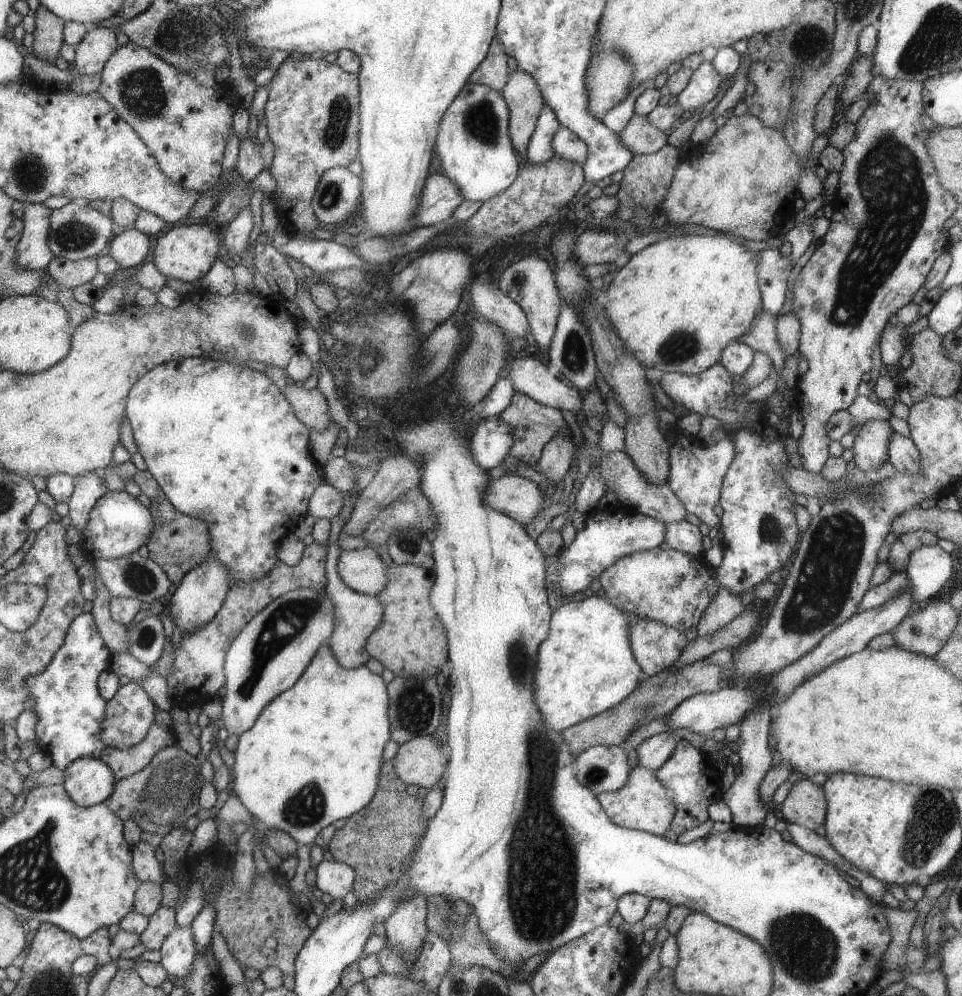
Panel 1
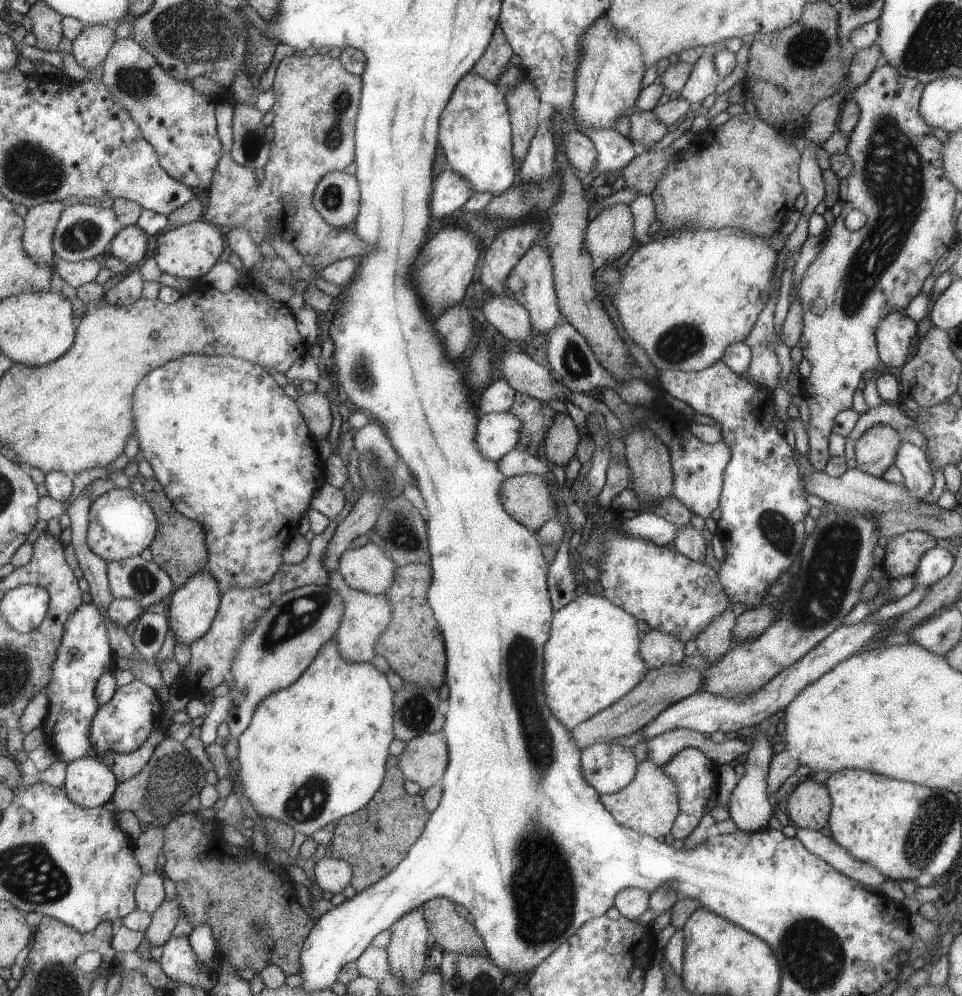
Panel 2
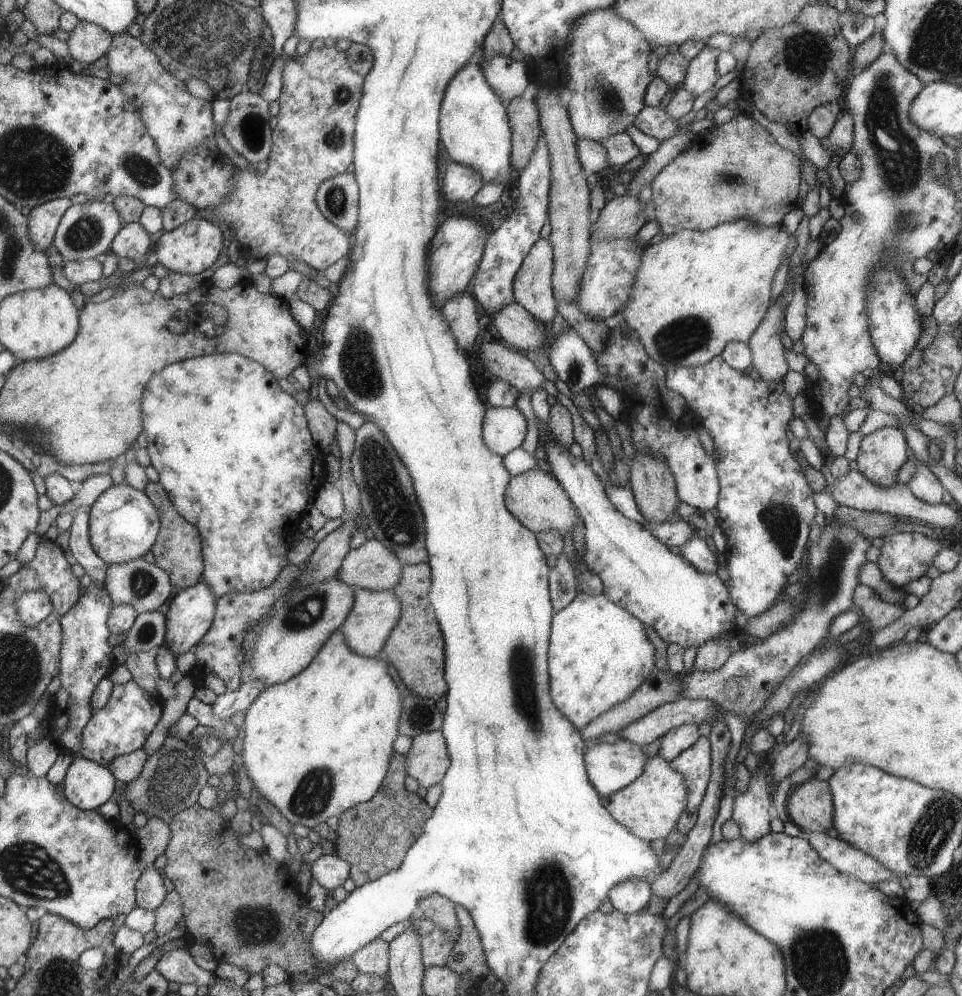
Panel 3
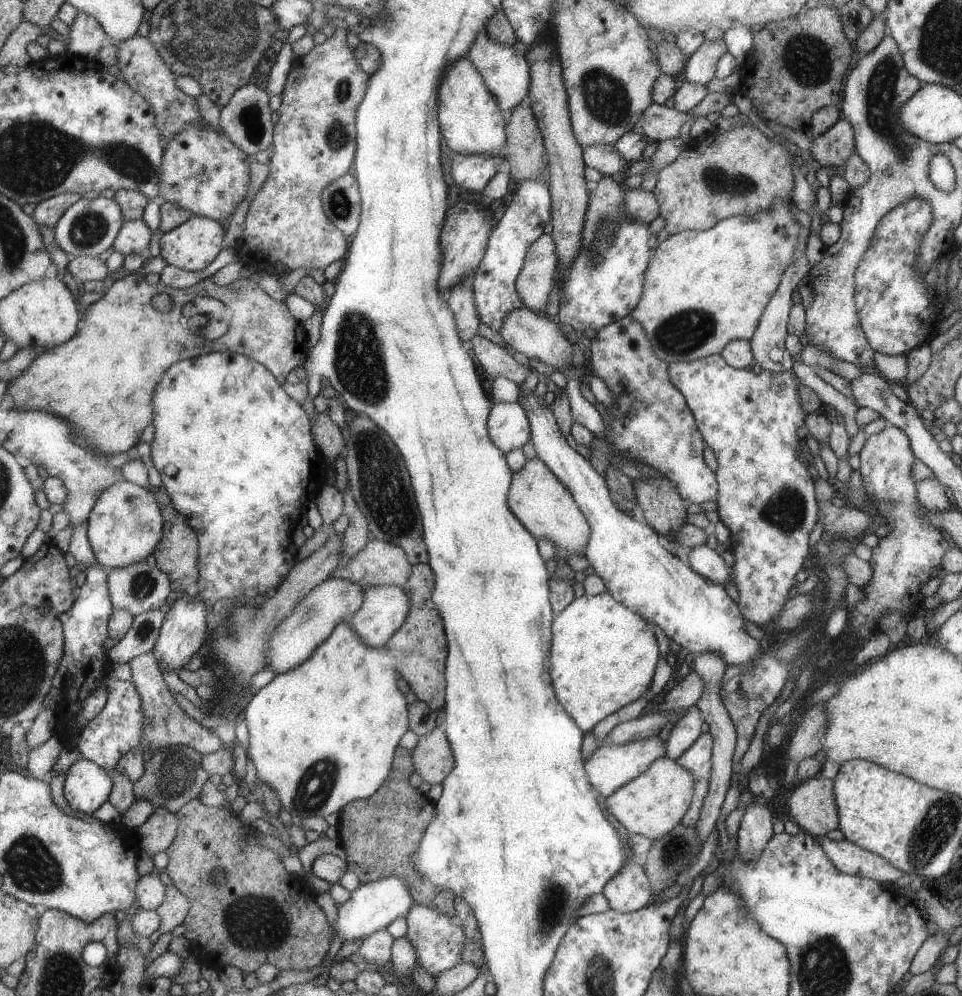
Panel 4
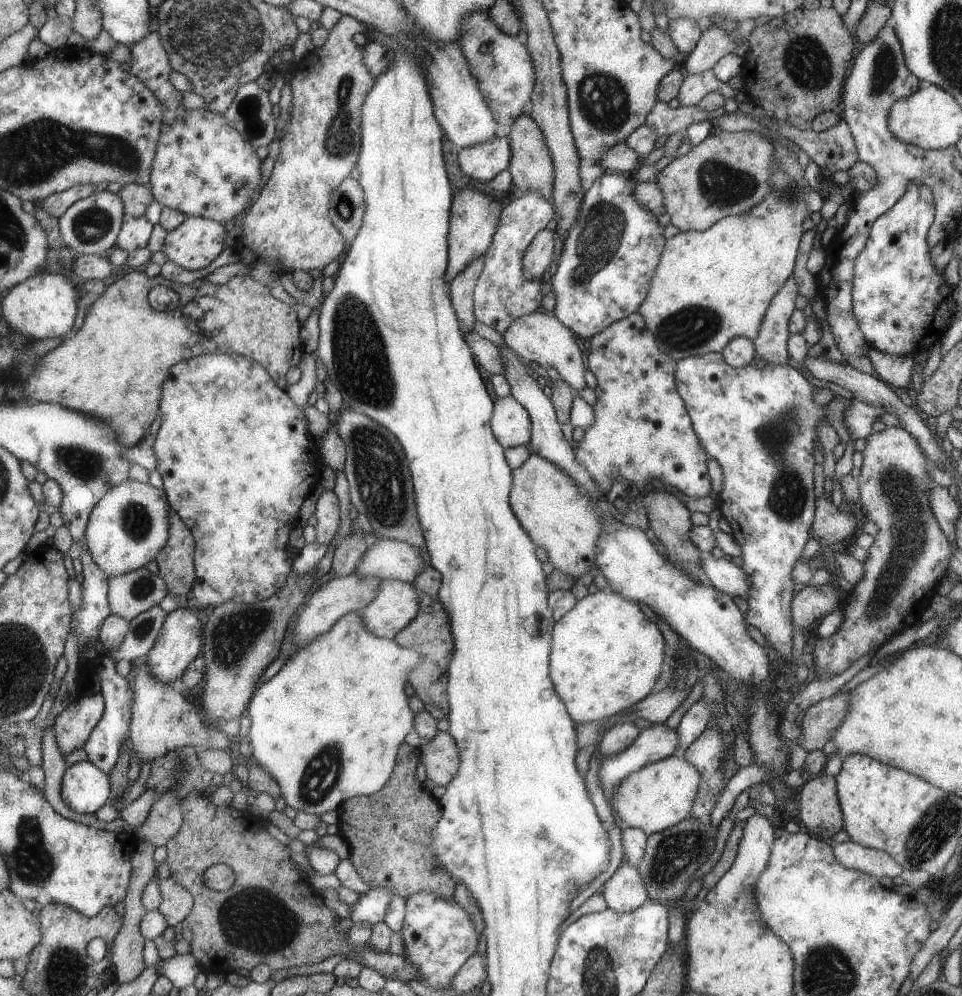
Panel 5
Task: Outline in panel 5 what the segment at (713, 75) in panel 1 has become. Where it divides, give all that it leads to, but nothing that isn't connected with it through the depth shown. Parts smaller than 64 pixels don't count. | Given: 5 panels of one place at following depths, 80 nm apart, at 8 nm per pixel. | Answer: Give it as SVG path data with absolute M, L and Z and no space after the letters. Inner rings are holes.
M714 21L701 32L694 50L684 56L683 68L689 75L709 70L722 56L731 53L735 45L728 31Z

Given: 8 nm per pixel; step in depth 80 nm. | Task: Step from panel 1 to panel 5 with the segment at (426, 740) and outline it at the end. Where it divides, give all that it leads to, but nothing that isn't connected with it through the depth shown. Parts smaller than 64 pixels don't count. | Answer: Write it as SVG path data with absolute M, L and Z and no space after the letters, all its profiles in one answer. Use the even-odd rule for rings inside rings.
M439 731L433 739L421 742L419 748L426 778L436 786L445 787L459 768L460 754L454 738L448 732Z

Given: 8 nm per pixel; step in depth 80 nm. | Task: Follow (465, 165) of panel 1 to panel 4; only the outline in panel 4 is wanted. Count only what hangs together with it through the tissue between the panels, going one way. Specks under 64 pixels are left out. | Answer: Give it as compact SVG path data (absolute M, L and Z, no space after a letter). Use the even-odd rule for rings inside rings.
M466 56L455 59L446 68L438 84L438 107L443 142L453 152L458 155L501 156L506 144L507 122L495 96Z

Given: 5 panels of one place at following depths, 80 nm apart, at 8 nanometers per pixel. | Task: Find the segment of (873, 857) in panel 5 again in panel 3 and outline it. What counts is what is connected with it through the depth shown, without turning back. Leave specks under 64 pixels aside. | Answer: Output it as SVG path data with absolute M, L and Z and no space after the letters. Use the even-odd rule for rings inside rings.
M802 833L802 838L808 840L818 855L838 869L840 873L874 886L878 882L896 878L895 874L887 870L878 860L853 848L844 840L831 838L825 833Z

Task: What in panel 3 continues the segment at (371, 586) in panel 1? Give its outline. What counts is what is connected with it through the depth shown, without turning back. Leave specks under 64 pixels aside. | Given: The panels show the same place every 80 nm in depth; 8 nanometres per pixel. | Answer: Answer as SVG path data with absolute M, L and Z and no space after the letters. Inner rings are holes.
M376 538L367 539L360 547L347 551L335 576L352 588L380 591L392 589L400 581L402 566L392 550L385 548Z

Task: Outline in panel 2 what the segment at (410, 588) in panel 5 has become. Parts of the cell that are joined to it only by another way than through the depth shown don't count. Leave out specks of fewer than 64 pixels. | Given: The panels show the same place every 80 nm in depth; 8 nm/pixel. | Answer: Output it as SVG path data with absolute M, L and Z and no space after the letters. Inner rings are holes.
M337 570L329 571L329 588L334 589L342 597L345 611L342 612L341 624L334 634L334 639L338 644L338 651L343 657L358 663L369 663L374 654L374 644L378 636L386 630L390 623L390 616L393 608L385 593L371 594L357 589L352 589L343 580Z

